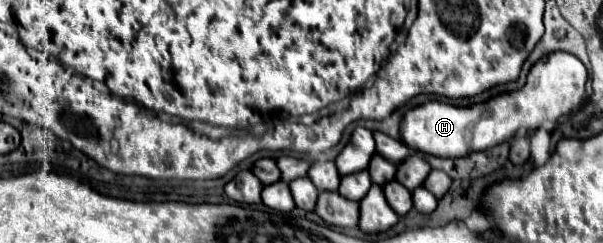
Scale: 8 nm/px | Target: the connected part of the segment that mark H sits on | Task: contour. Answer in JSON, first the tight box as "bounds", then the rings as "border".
{"bounds":[400,53,586,157],"border":[[[550,53],[530,69],[528,81],[522,89],[500,93],[484,103],[474,103],[470,107],[454,107],[442,101],[428,101],[420,107],[408,109],[400,125],[402,141],[412,149],[420,149],[422,153],[432,153],[438,157],[464,157],[476,151],[492,149],[512,139],[518,129],[534,131],[544,121],[556,121],[560,115],[578,107],[584,101],[586,77],[586,67],[578,57],[570,53]]]}

